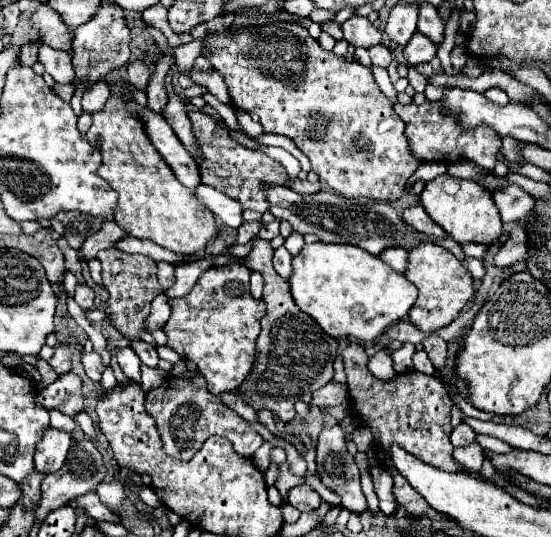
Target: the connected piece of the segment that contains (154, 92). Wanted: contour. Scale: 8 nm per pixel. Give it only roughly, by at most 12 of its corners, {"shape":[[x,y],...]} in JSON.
{"shape":[[163,55],[147,86],[147,106],[161,112],[164,79],[174,57]]}

